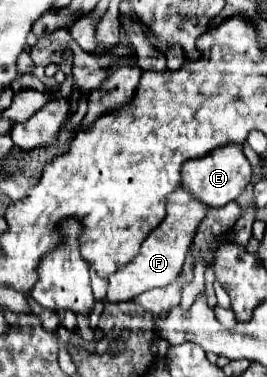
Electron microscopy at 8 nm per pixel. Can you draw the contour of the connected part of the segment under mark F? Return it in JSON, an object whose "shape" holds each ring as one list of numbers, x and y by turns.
{"shape":[[183,187,178,188,167,196,166,218,160,222,160,226,156,226,148,238,144,240,138,256,124,264,124,268,116,270,108,282,108,296,106,302,128,302,134,296,150,290,150,288,162,288,168,286,170,282,176,280,176,276,182,272,188,248,192,246,194,234,198,224,206,218,208,206,204,202,196,200]]}

